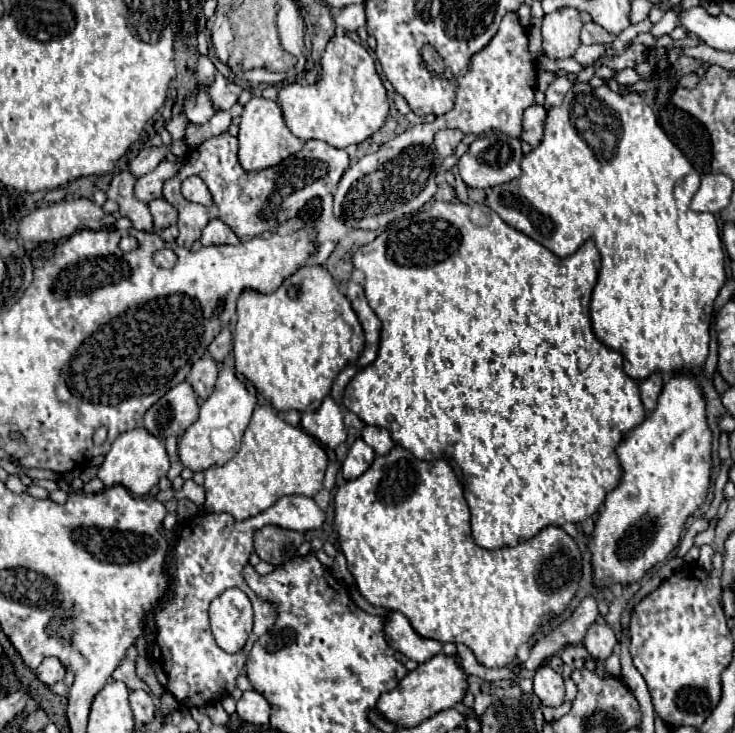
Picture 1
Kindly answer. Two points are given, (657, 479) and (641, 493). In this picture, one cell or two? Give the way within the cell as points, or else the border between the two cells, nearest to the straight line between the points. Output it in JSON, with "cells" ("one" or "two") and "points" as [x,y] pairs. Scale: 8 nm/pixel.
{"cells":"one","points":[[647,484]]}

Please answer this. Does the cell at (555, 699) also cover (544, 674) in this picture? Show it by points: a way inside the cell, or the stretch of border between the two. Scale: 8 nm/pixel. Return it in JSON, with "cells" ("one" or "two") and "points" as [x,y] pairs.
{"cells":"one","points":[[550,687]]}

